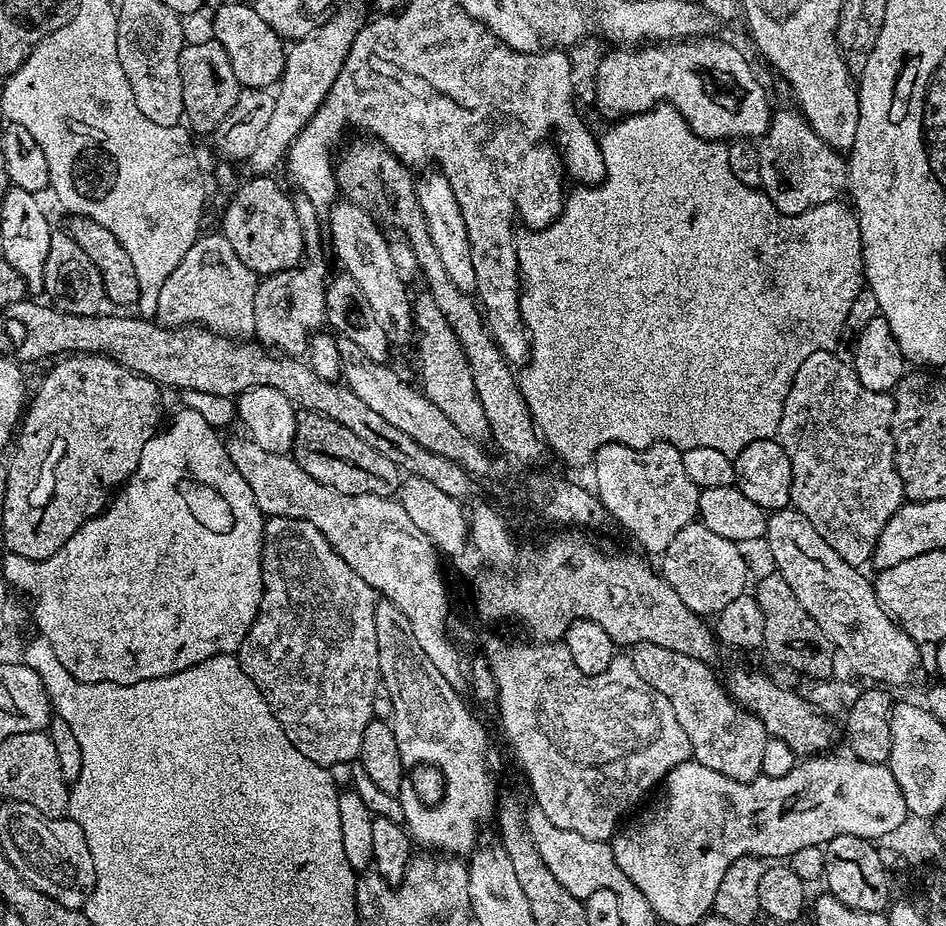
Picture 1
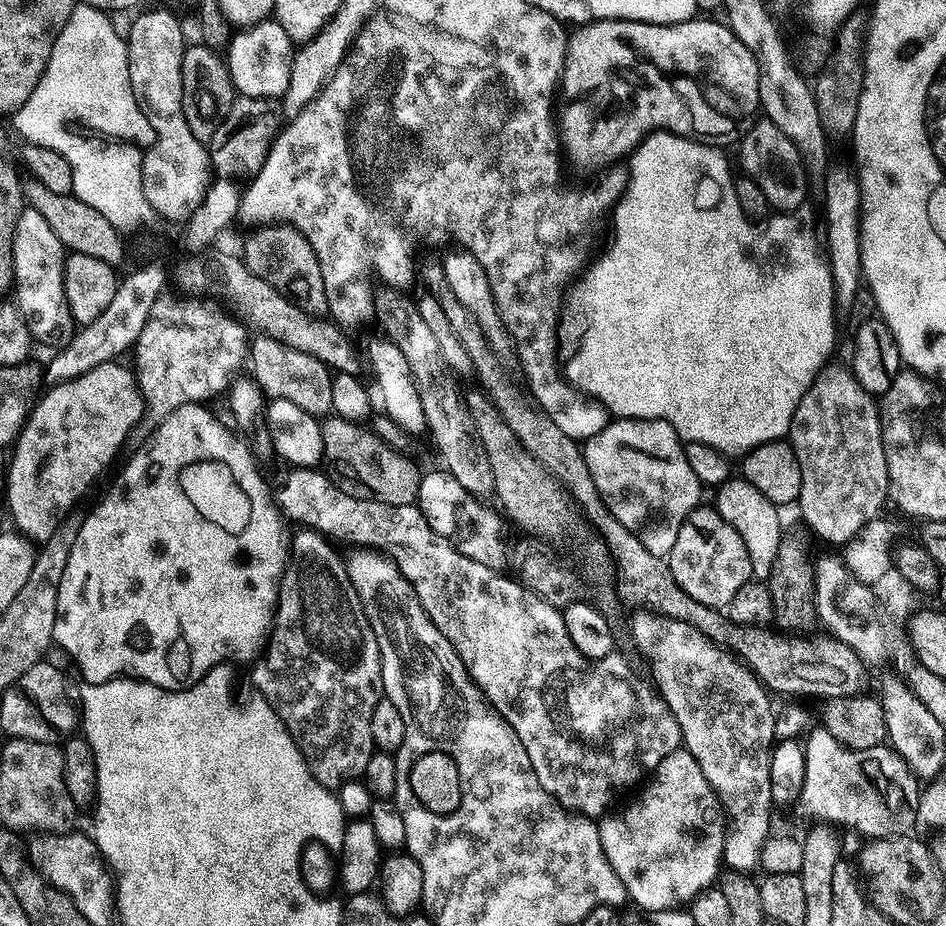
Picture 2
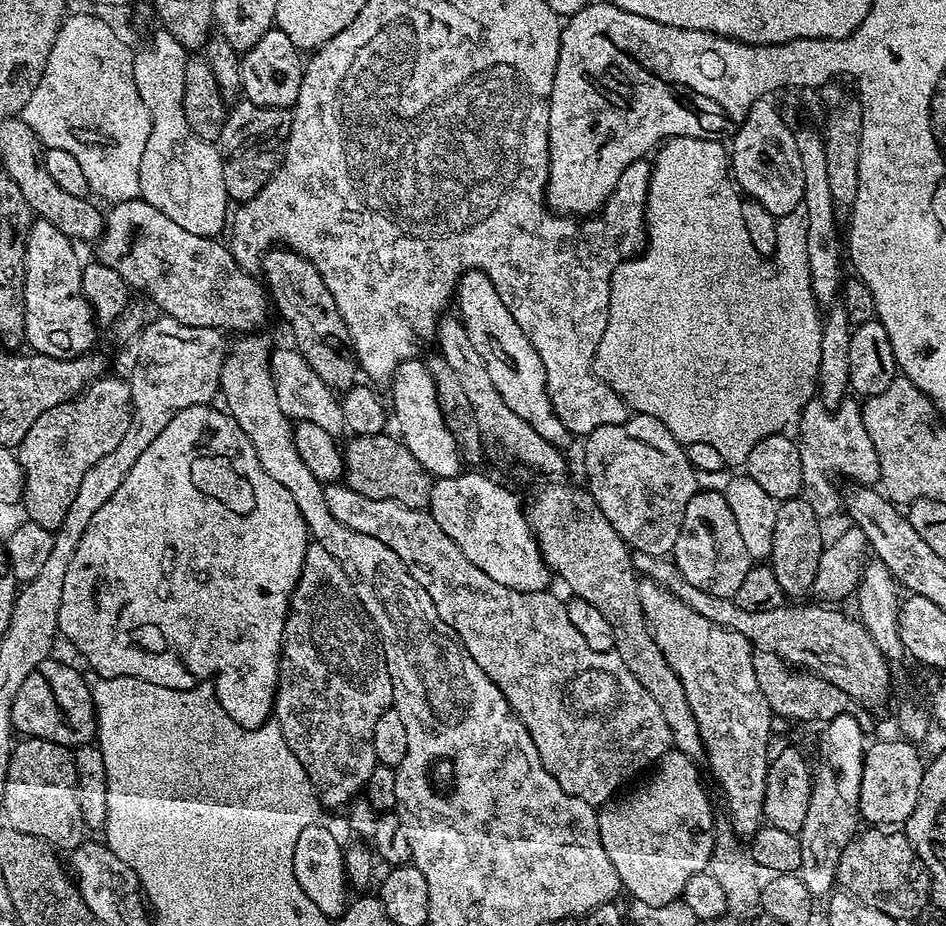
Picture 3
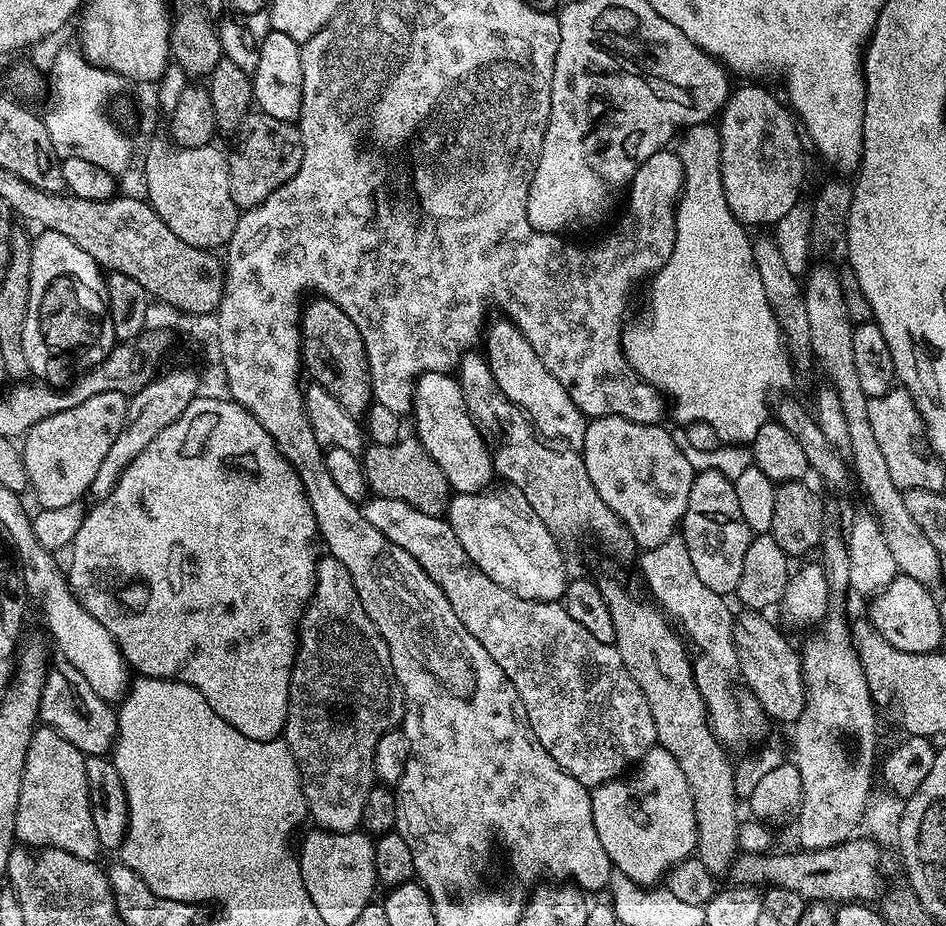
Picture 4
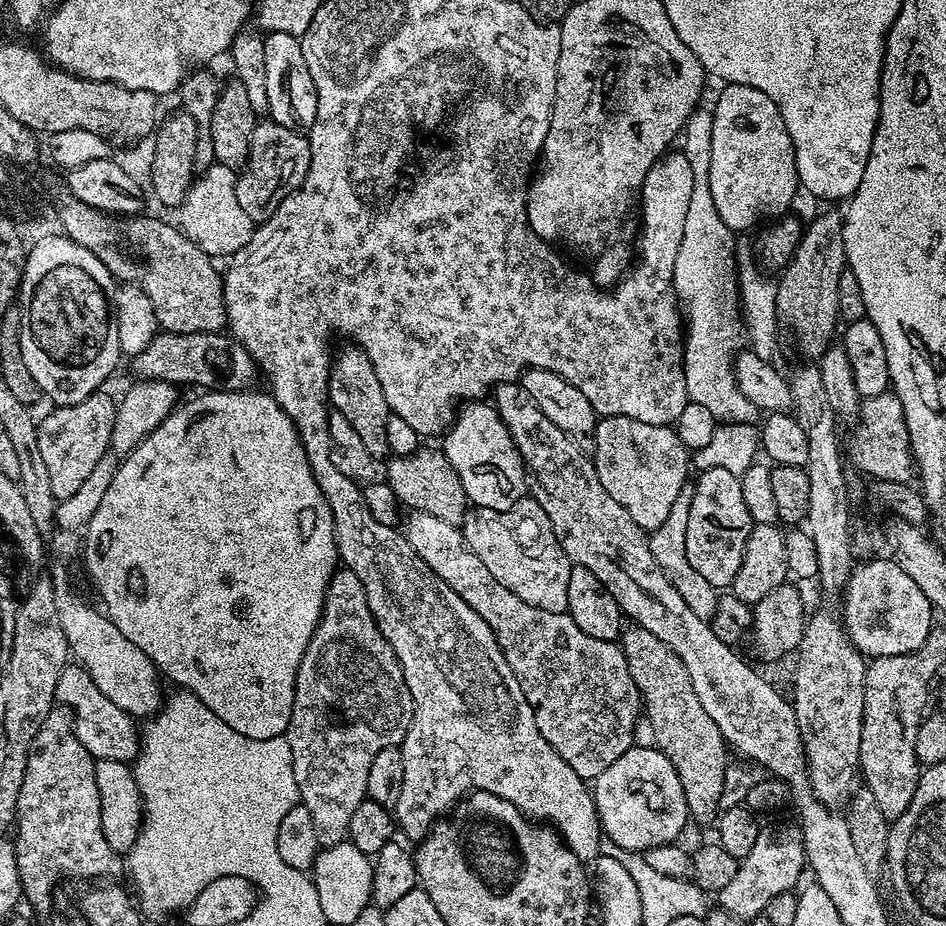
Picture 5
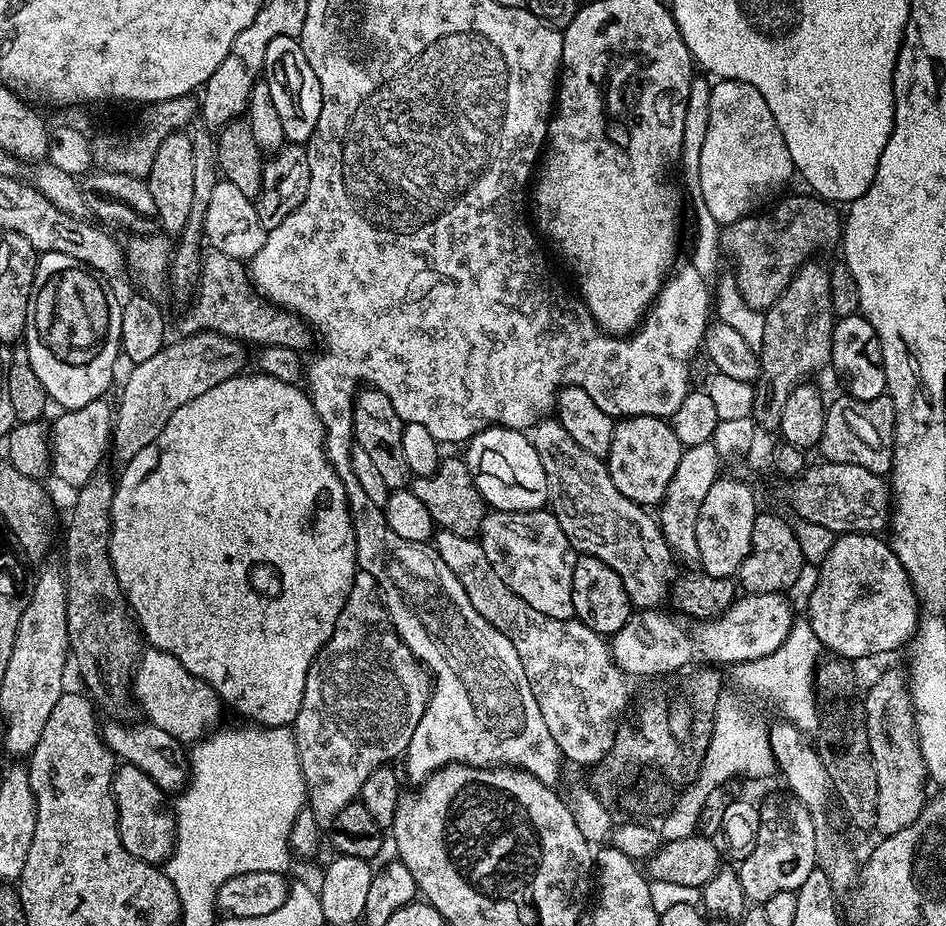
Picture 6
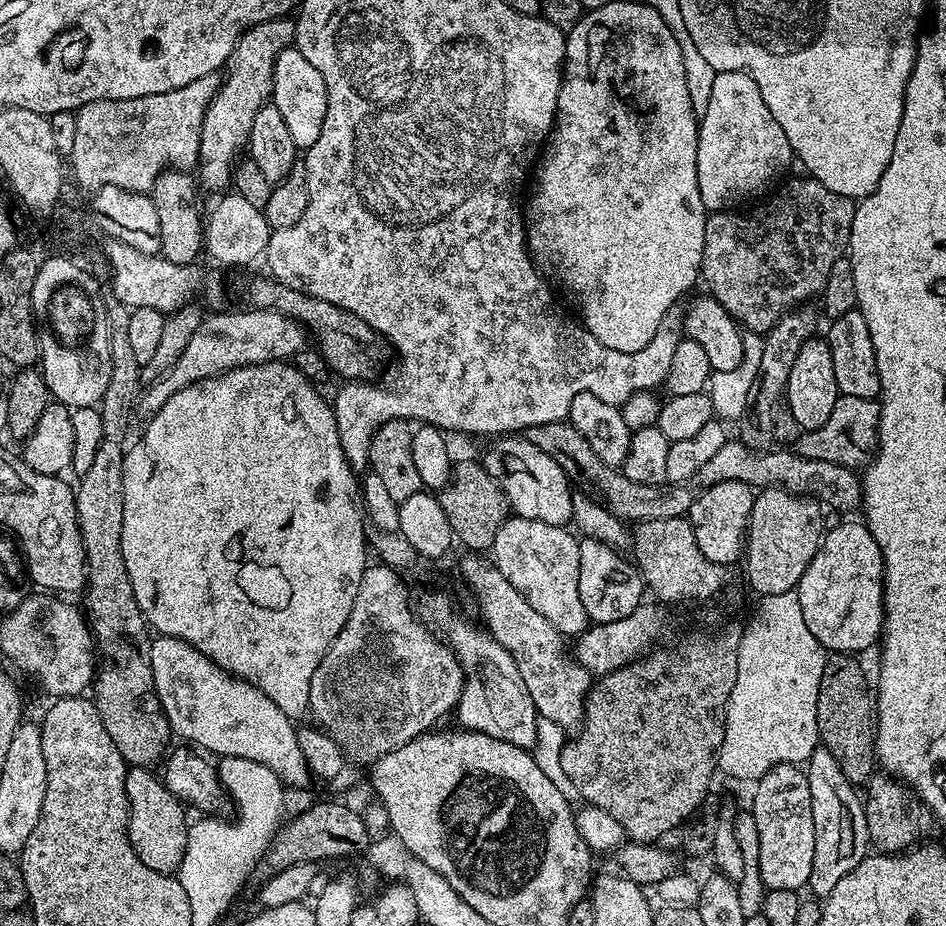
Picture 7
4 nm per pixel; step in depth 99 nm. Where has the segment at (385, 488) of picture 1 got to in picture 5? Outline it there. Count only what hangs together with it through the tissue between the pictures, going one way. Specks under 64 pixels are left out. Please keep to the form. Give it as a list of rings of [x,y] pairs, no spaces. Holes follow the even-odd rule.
[[[421,446],[405,456],[392,456],[387,464],[386,482],[405,509],[434,514],[434,518],[442,518],[442,522],[463,525],[470,511],[468,495],[466,490],[462,490],[462,478],[458,478],[458,470],[450,466],[450,458],[446,458],[439,447]]]

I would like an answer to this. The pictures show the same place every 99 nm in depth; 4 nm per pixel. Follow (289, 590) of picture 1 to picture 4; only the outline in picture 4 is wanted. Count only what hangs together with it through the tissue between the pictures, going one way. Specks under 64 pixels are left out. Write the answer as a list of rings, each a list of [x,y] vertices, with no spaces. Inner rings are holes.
[[[324,554],[316,562],[316,585],[304,615],[300,617],[296,661],[292,664],[288,717],[282,739],[294,754],[304,787],[307,815],[317,829],[325,832],[355,832],[361,827],[362,806],[374,787],[374,746],[382,734],[401,727],[404,691],[396,680],[390,650],[374,622],[366,614],[354,590],[350,570],[338,558]]]

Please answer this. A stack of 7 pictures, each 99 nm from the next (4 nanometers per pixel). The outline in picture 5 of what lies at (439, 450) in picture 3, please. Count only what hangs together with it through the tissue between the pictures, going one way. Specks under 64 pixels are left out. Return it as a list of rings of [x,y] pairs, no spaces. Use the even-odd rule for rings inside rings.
[[[465,403],[455,413],[448,431],[443,433],[443,440],[442,451],[446,458],[450,458],[450,466],[458,470],[458,478],[462,478],[462,490],[466,490],[469,505],[506,510],[525,499],[530,488],[529,474],[506,422],[491,403]]]

